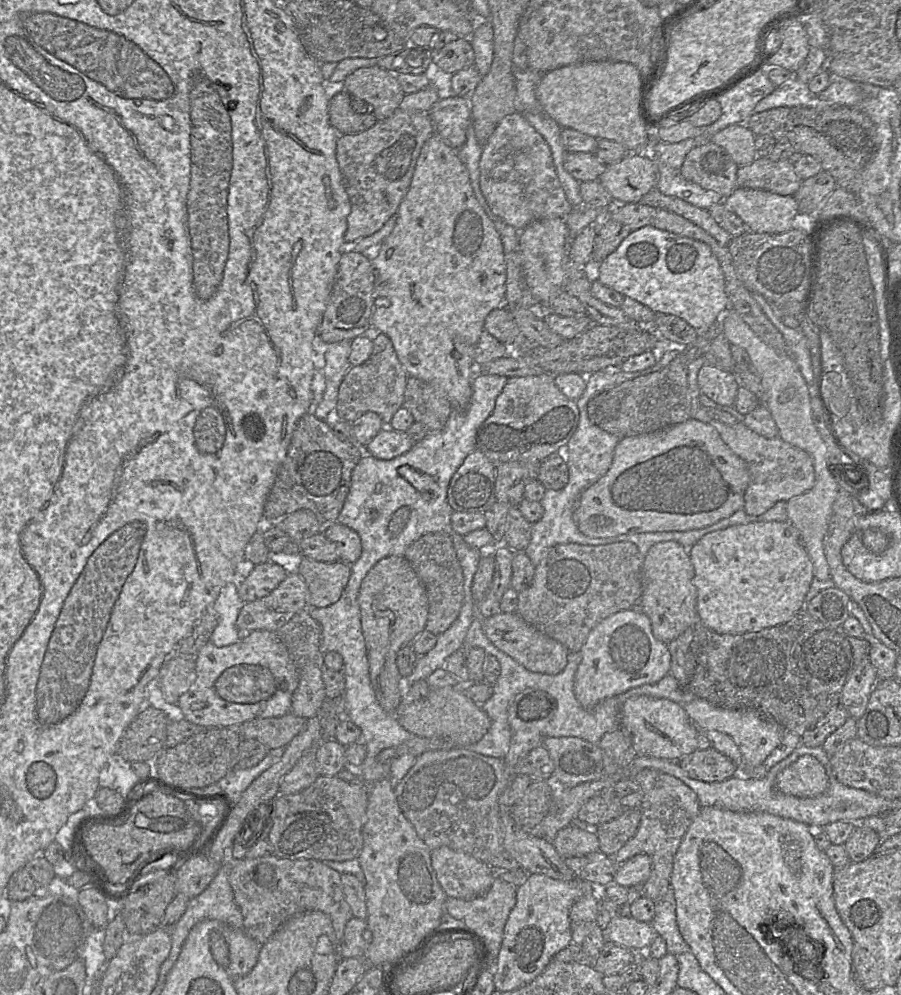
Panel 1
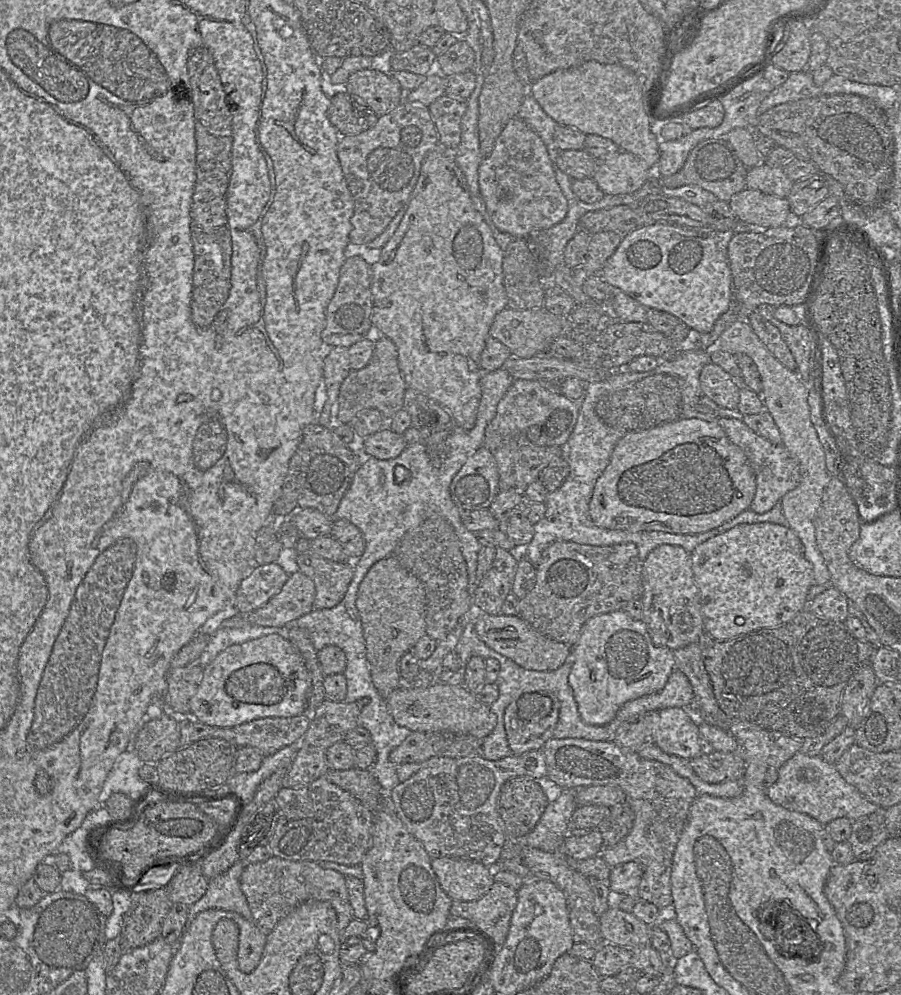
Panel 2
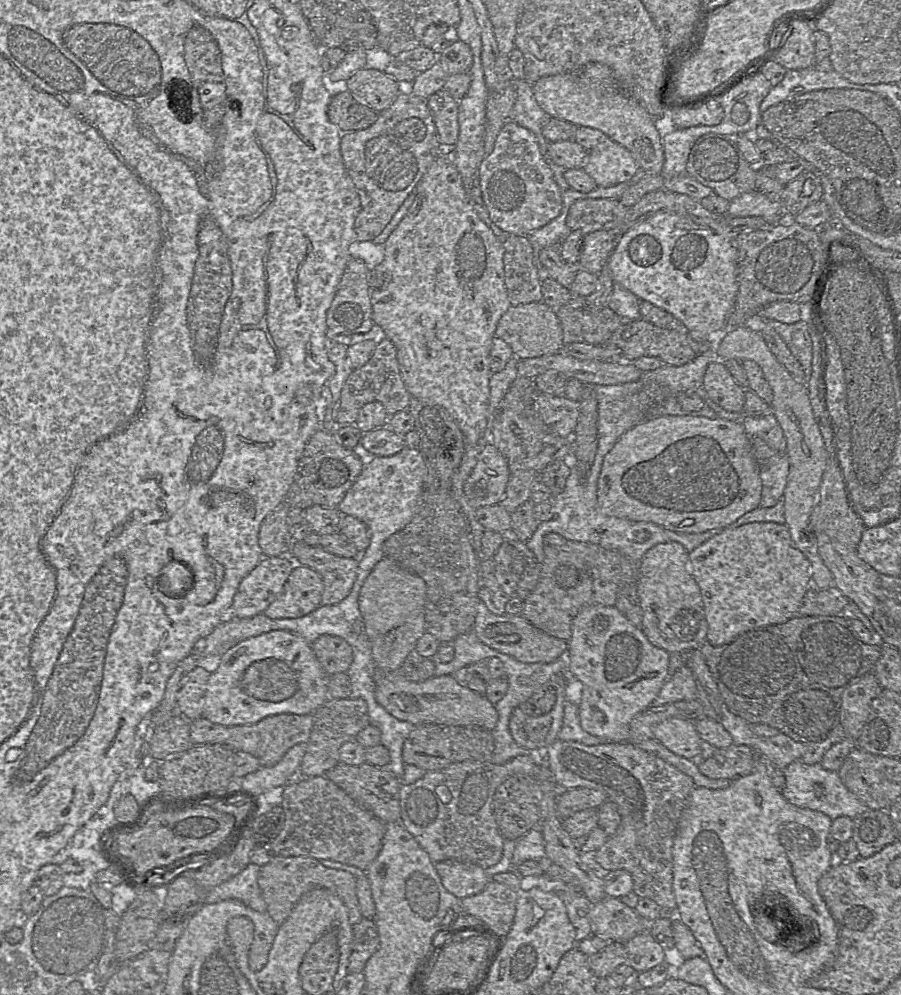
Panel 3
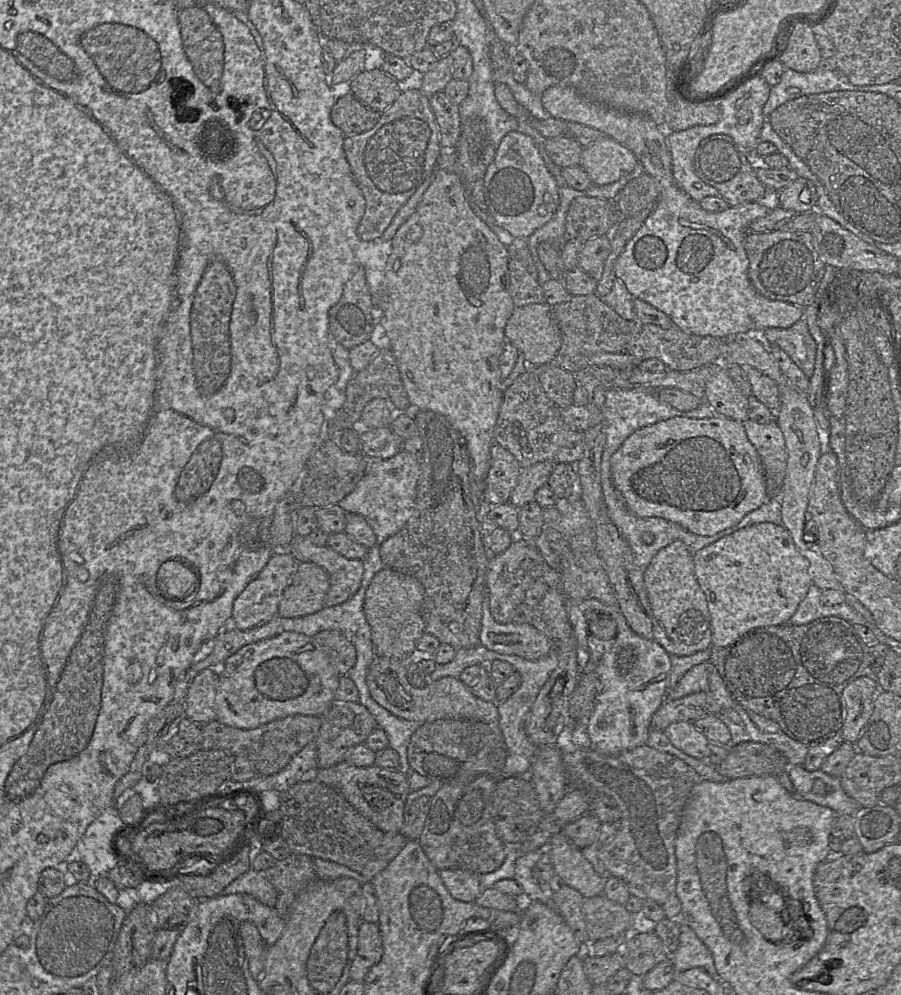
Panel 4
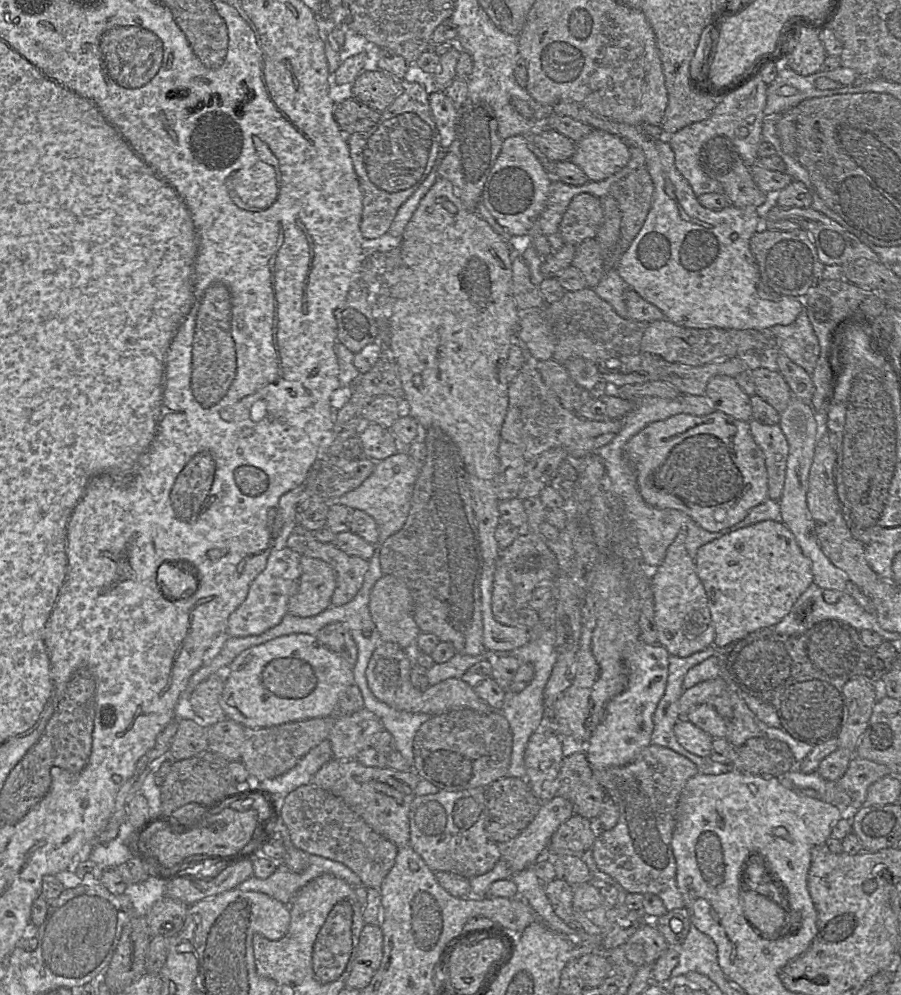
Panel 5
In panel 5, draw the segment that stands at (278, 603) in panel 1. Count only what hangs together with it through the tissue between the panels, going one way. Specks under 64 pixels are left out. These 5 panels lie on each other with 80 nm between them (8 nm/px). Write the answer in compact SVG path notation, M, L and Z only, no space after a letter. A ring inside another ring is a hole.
M301 556L300 566L299 586L288 601L288 614L312 617L332 606L336 574L330 565L320 559Z

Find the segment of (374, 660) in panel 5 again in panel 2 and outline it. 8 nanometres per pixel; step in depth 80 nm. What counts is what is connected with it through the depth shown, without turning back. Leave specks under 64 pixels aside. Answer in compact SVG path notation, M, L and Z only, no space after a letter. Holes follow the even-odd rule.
M435 681L427 688L400 685L385 701L395 722L399 726L410 729L412 732L450 732L484 739L491 733L497 723L497 717L489 706L479 701L464 685L452 686L438 681Z

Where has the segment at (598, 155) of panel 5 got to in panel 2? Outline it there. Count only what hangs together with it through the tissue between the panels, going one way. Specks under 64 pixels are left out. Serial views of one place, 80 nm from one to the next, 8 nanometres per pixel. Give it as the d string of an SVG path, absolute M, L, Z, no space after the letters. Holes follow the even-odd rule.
M620 150L613 158L598 162L593 180L605 195L638 191L649 179L651 169L640 158Z

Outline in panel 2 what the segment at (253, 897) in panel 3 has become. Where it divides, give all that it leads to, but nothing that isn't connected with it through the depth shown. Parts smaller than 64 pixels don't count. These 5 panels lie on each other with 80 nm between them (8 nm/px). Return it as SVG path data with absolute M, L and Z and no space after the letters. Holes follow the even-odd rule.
M239 859L226 872L209 880L206 893L189 907L187 927L199 913L208 909L235 912L244 919L252 921L247 899L240 887L240 877L247 864L250 863Z

